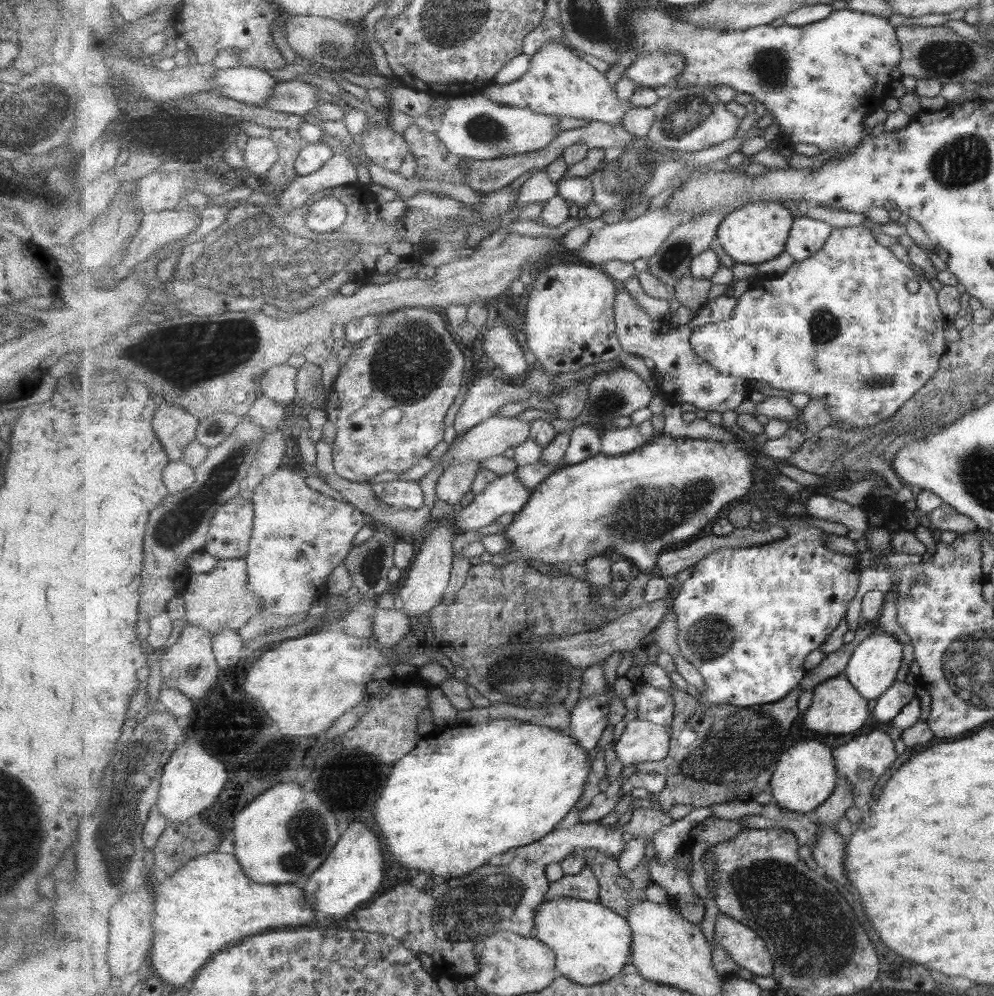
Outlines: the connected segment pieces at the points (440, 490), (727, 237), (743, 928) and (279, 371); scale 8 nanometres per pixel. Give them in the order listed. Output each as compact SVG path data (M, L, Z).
M470 460L463 464L454 464L439 476L436 485L436 496L456 509L459 502L467 492L473 491L473 483L476 479L481 464Z
M756 201L733 209L719 226L717 240L735 263L754 265L769 262L786 251L795 219L780 202Z
M719 913L713 937L741 968L756 976L774 976L774 954L769 950L765 939L749 925Z
M282 364L271 367L262 380L264 394L281 405L290 406L297 400L297 377L298 368L293 366Z

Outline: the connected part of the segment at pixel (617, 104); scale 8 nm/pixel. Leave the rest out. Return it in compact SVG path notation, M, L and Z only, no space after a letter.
M551 39L532 56L530 70L515 83L489 87L483 95L499 105L525 108L537 114L557 115L585 120L585 122L605 122L619 126L623 118L634 106L621 102L617 92L607 82L605 74L595 70L589 62L581 60L569 42Z

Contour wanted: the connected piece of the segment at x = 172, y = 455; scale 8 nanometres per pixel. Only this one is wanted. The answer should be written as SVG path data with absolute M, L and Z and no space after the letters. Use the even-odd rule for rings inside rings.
M162 400L153 419L156 435L168 452L170 462L183 460L187 447L196 441L201 420L183 406Z

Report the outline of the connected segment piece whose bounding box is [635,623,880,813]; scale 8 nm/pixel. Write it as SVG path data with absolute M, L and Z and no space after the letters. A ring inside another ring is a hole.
M867 623L861 625L856 630L857 638L855 642L843 644L837 651L827 654L823 661L815 668L807 672L799 687L791 694L788 694L779 702L771 704L753 705L749 707L731 706L722 704L721 706L702 706L697 698L689 695L679 688L674 695L676 702L674 719L672 722L672 748L669 756L662 761L645 761L639 763L637 770L646 773L659 773L665 775L667 786L662 790L657 798L658 804L667 813L673 805L691 805L695 808L701 806L713 806L713 804L723 804L723 802L754 801L757 794L771 790L773 775L777 770L782 756L786 753L785 738L789 736L795 720L799 718L799 693L801 690L814 690L821 683L827 682L830 678L840 677L845 673L851 662L856 648L870 636L873 636L880 628L877 623Z

